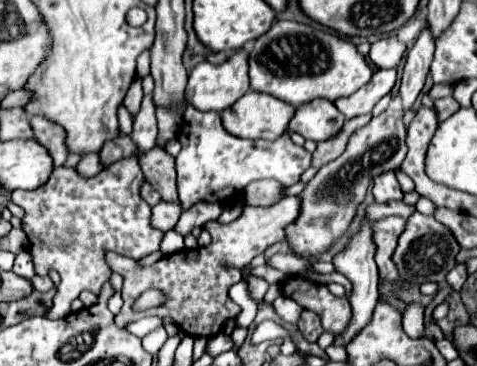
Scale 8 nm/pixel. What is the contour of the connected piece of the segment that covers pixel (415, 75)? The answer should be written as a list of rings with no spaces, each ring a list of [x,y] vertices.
[[[422,31],[420,37],[416,39],[414,47],[408,51],[406,55],[406,65],[404,65],[404,73],[402,73],[402,83],[400,83],[400,99],[402,99],[402,107],[408,113],[416,101],[416,97],[420,95],[430,63],[432,63],[432,55],[434,55],[434,43],[432,43],[432,35],[430,31]]]

